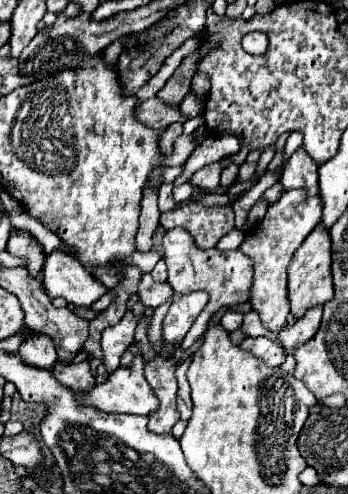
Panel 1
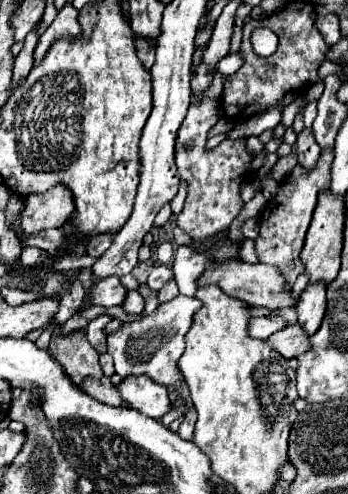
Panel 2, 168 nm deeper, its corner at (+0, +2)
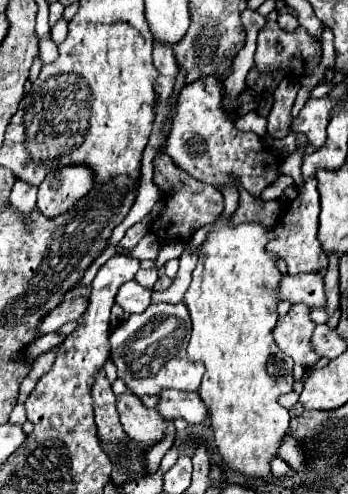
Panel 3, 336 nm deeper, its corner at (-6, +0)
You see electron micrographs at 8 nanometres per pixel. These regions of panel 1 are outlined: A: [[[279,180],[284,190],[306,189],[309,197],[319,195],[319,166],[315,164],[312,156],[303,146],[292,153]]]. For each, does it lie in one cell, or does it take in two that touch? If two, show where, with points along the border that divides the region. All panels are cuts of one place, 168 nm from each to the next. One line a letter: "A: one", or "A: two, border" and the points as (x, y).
A: one

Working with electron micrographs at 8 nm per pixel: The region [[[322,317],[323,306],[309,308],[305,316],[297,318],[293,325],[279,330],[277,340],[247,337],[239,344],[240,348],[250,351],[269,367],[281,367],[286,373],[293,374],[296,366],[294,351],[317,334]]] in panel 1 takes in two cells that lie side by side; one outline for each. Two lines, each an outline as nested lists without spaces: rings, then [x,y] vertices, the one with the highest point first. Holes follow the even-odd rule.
[[[323,306],[309,308],[305,312],[305,316],[297,318],[293,325],[290,324],[278,331],[277,340],[287,352],[287,357],[281,366],[283,371],[286,371],[288,374],[293,374],[296,366],[294,351],[302,344],[306,344],[306,341],[312,339],[314,334],[317,334],[322,317]]]
[[[247,337],[239,345],[242,350],[250,351],[269,367],[281,367],[287,357],[286,349],[283,349],[283,345],[279,344],[278,340],[266,337]]]

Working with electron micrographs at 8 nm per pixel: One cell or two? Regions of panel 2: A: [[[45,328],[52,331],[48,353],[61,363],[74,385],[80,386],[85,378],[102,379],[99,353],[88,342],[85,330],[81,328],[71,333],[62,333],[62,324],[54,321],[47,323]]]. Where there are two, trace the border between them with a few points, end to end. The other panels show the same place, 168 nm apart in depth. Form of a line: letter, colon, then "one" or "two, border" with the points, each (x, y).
A: one

